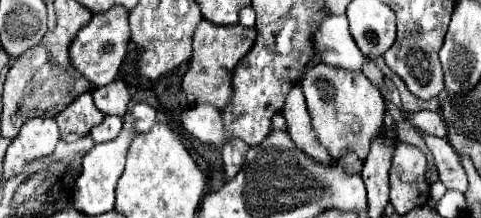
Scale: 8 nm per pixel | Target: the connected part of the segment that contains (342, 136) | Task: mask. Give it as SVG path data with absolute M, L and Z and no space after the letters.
M319 65L305 73L301 89L307 99L313 131L319 143L329 151L331 159L341 159L347 151L353 151L359 161L365 161L371 141L381 137L383 129L385 99L381 91L365 75L347 75L347 71Z

